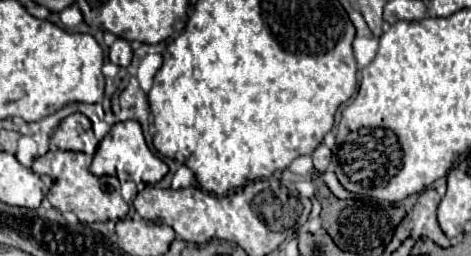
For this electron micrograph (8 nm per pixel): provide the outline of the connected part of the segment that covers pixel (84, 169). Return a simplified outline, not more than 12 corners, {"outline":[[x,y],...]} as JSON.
{"outline":[[50,148],[36,172],[54,178],[48,200],[80,222],[122,220],[114,176],[90,172],[92,156]]}

